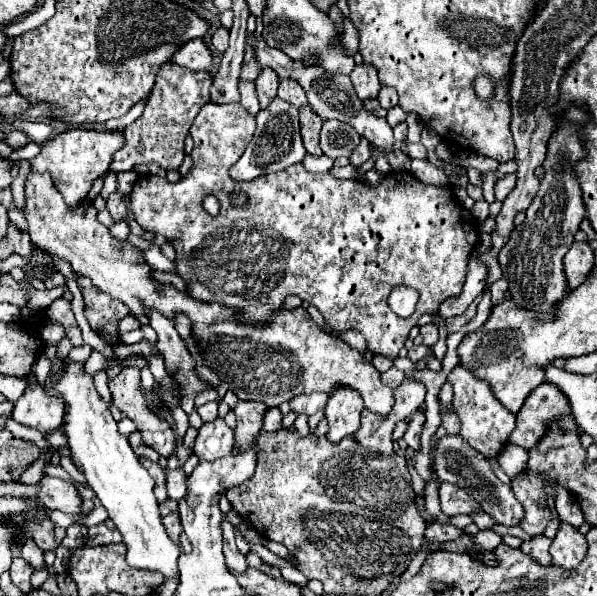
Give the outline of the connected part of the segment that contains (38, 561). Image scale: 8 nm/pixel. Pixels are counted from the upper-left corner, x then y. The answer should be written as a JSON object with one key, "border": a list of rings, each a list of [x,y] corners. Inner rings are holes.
{"border":[[[27,540],[27,542],[23,544],[21,556],[29,564],[31,564],[35,570],[39,570],[39,568],[43,568],[43,566],[45,566],[44,552],[38,548],[33,540]]]}

